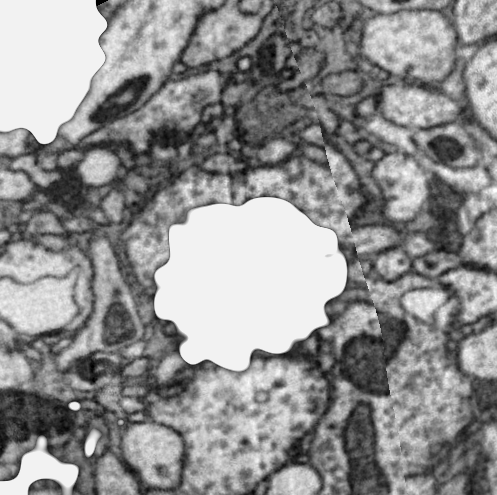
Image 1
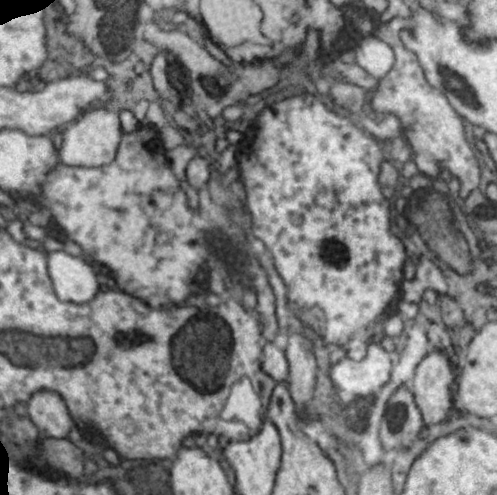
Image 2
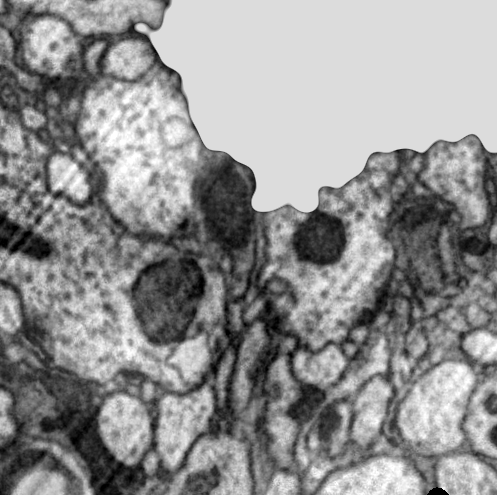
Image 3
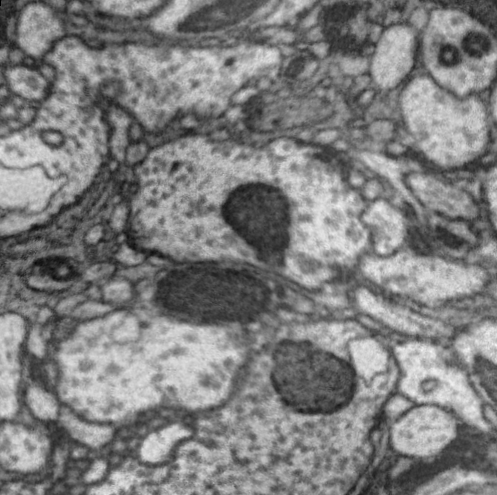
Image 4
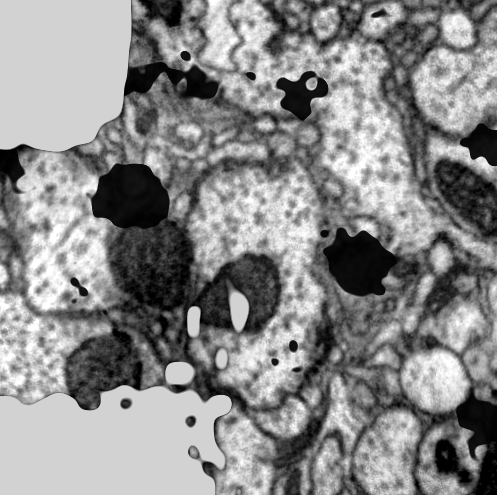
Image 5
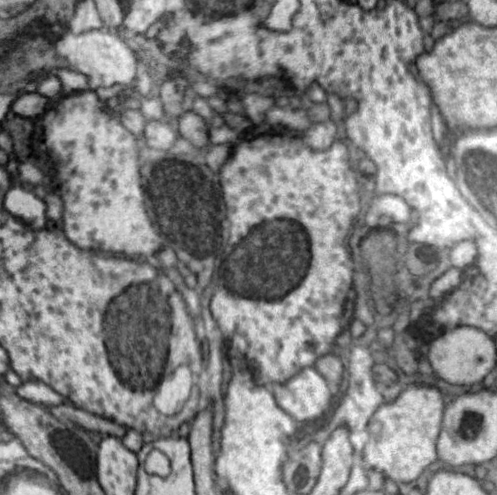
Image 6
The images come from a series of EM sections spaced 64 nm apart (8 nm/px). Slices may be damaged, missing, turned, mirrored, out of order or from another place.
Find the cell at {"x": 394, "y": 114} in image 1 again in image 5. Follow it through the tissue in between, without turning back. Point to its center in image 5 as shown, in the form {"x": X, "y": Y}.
{"x": 328, "y": 476}

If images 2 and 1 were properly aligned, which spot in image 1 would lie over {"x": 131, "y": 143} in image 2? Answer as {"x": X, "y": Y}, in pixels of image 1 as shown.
{"x": 165, "y": 417}

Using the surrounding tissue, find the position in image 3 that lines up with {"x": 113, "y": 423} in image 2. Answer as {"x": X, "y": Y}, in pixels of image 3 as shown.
{"x": 61, "y": 331}

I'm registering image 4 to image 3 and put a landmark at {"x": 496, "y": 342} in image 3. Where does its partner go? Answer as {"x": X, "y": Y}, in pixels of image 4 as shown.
{"x": 387, "y": 47}

